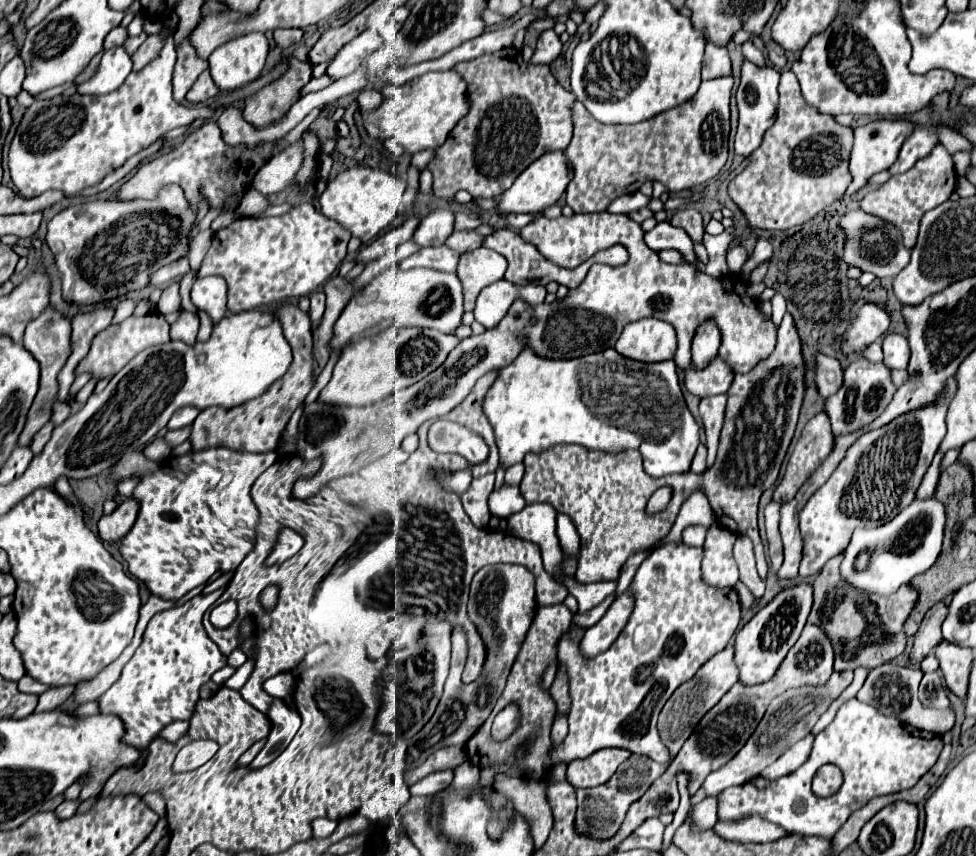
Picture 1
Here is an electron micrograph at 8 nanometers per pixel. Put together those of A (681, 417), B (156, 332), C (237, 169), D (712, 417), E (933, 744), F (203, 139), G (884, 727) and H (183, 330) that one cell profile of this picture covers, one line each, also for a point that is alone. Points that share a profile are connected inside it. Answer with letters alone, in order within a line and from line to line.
A
B
C F
D
E G
H

